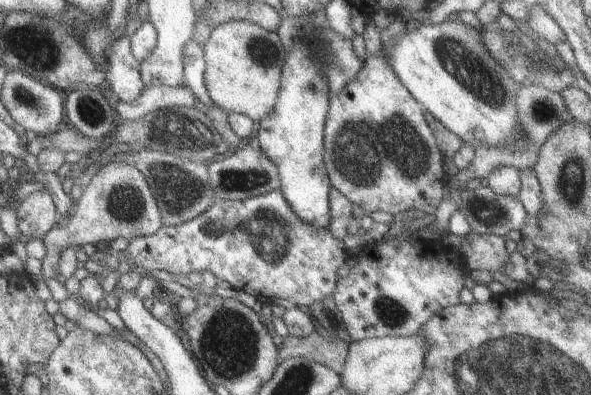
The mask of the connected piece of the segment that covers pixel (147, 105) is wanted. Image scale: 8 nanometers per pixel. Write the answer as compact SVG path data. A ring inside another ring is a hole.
M184 85L145 87L144 91L132 103L116 103L116 112L122 120L138 119L148 111L156 111L162 107L192 107L195 97Z

